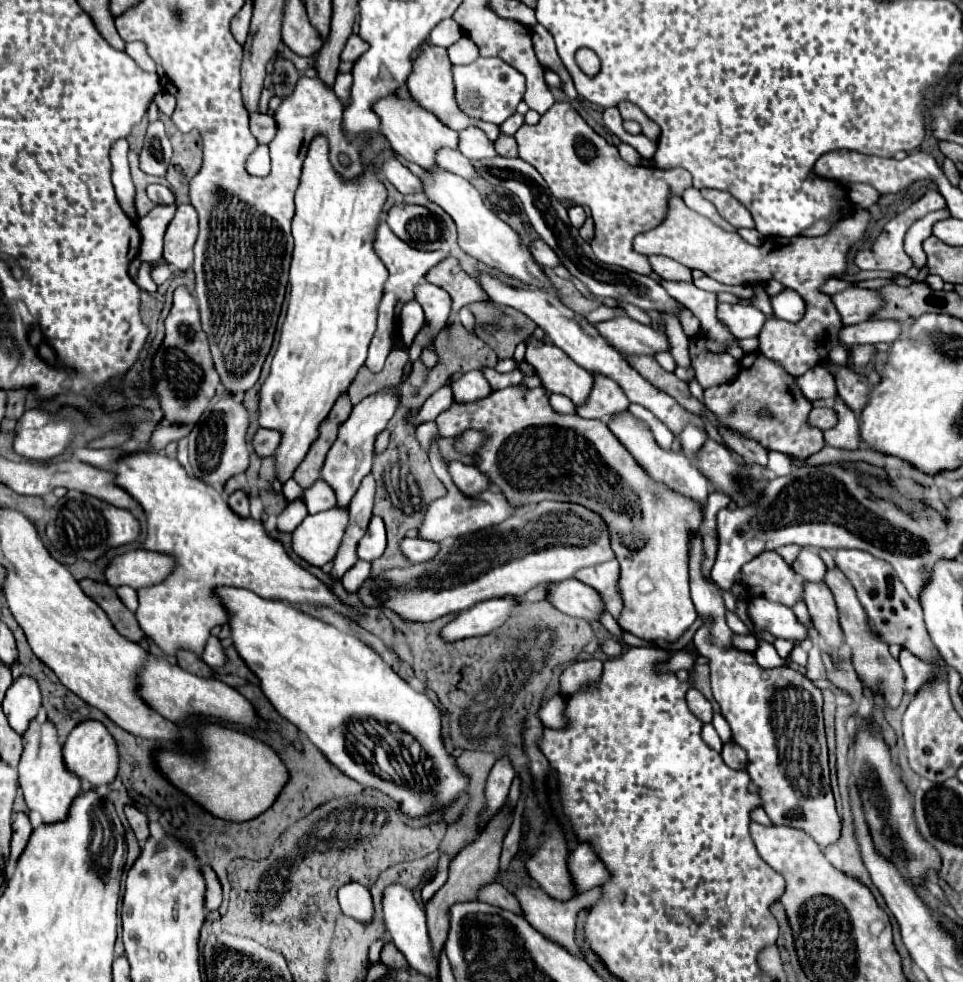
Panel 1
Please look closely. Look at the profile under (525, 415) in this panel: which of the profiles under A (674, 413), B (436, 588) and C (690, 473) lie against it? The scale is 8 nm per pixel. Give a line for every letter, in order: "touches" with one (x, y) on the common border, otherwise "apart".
A: touches (615, 383)
B: touches (585, 507)
C: touches (643, 468)

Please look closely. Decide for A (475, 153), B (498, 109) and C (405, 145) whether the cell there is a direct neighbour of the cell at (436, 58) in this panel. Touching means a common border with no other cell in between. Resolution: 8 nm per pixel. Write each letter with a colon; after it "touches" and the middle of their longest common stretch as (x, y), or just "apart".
A: touches (481, 129)
B: touches (462, 109)
C: touches (434, 115)

